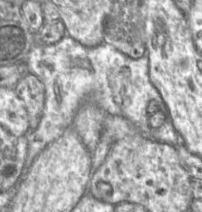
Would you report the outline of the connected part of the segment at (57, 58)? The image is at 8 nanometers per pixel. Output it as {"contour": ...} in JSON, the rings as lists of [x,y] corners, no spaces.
{"contour":[[[65,34],[54,44],[36,41],[25,62],[29,73],[35,74],[45,86],[45,105],[38,127],[26,134],[28,153],[20,182],[25,180],[38,155],[72,126],[79,107],[86,101],[97,104],[106,114],[123,116],[153,140],[172,146],[181,144],[180,136],[168,117],[160,127],[151,129],[148,125],[148,103],[155,100],[159,109],[165,113],[166,106],[149,79],[147,50],[141,58],[132,59],[105,42],[86,47]]]}

